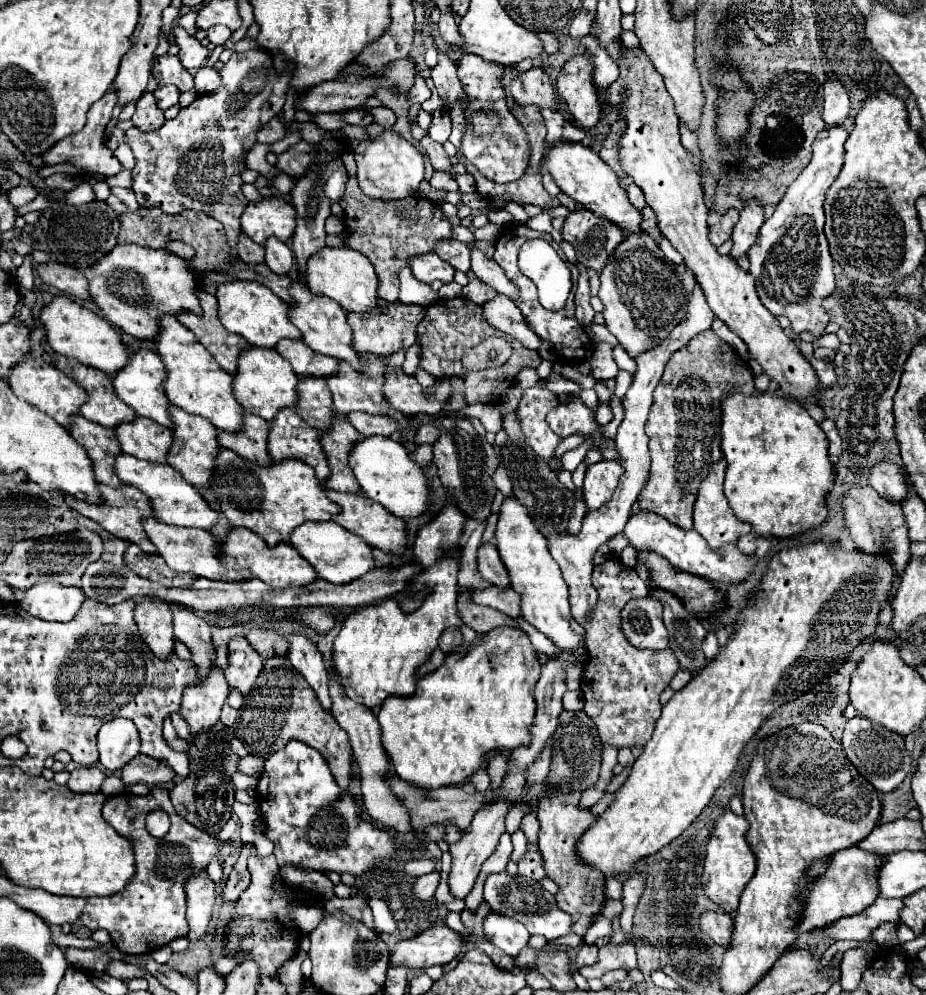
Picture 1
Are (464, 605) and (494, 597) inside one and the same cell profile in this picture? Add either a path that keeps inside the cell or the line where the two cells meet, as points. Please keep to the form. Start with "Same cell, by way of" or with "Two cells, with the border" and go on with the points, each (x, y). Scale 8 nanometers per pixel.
Two cells, with the border (473, 590), (472, 593), (469, 593), (468, 597), (472, 599), (473, 603), (494, 608), (494, 610), (503, 612), (516, 620)

